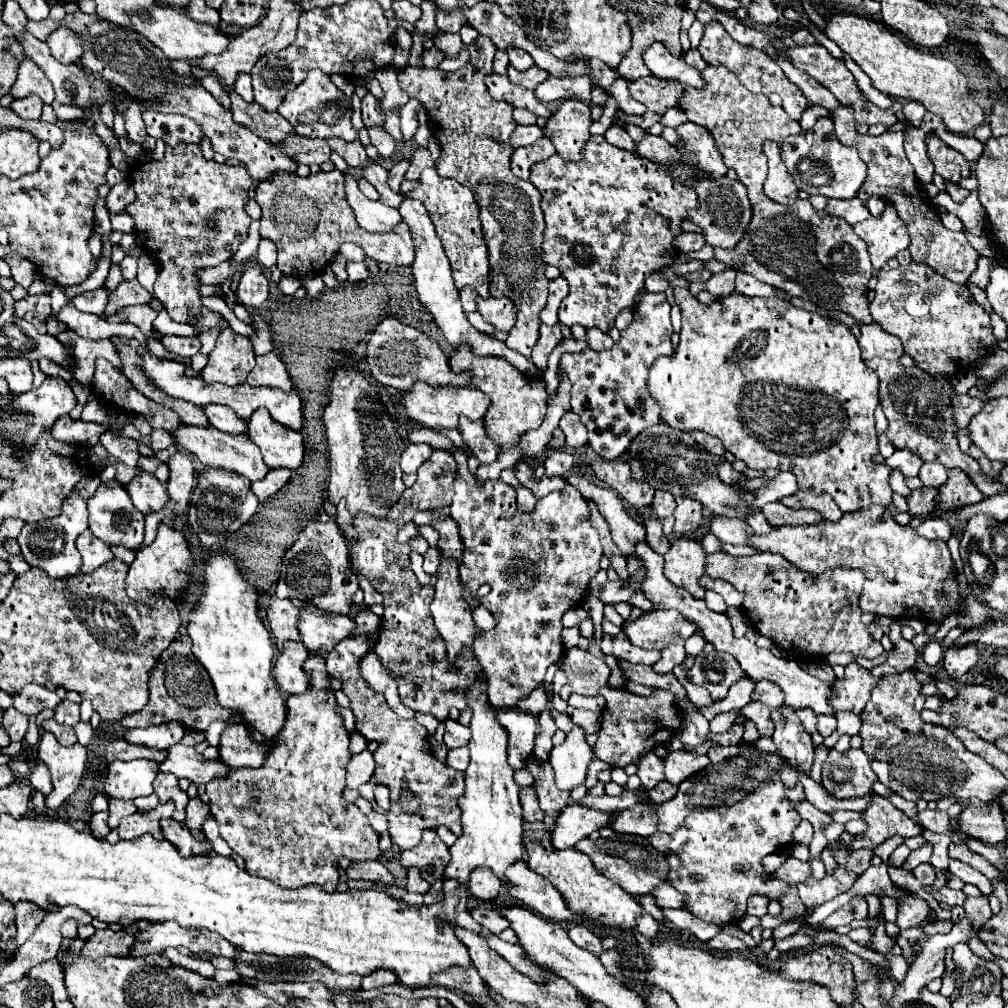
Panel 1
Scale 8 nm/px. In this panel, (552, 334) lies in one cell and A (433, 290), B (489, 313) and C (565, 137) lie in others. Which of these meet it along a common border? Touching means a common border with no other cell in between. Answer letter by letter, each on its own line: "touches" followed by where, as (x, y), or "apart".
A: touches (534, 364)
B: apart
C: apart

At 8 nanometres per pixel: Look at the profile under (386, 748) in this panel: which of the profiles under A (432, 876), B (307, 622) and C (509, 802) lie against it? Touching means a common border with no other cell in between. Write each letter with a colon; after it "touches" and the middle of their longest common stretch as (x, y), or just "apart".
A: touches (420, 838)
B: touches (338, 643)
C: touches (459, 806)

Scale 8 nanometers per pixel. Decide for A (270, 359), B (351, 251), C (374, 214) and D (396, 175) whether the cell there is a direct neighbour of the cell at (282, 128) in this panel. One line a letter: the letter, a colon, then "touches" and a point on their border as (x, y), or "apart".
A: apart
B: apart
C: apart
D: apart

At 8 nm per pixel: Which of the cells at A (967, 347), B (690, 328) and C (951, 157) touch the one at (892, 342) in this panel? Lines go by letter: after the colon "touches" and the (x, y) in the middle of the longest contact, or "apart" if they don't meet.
A: touches (890, 333)
B: touches (860, 350)
C: apart

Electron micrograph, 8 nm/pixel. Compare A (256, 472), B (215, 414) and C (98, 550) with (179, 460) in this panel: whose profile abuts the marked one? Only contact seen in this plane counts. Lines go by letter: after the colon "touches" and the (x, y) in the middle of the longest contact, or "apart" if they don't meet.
A: touches (187, 453)
B: apart
C: apart

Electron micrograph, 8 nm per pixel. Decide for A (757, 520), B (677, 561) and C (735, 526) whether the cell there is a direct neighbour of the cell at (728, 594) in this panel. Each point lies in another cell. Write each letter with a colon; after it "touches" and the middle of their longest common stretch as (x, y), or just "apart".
A: apart
B: touches (700, 583)
C: apart

